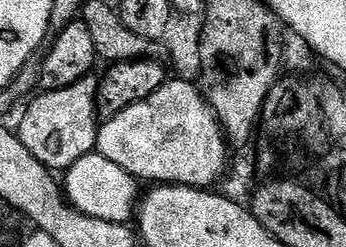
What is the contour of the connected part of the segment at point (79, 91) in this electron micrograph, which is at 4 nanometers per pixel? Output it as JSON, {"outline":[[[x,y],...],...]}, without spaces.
{"outline":[[[87,77],[76,85],[68,85],[68,89],[35,94],[25,104],[26,112],[16,126],[17,137],[24,149],[28,149],[28,153],[32,153],[36,161],[49,167],[51,171],[65,173],[69,167],[76,165],[76,161],[80,161],[80,157],[91,154],[97,148],[100,126],[98,84],[97,78]]]}

